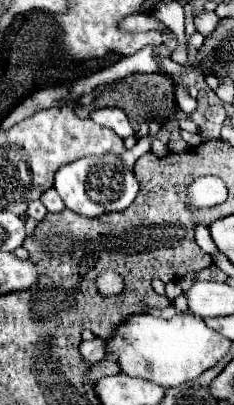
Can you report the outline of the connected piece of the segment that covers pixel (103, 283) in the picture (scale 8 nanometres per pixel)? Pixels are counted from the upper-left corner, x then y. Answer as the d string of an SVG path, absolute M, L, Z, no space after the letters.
M104 271L98 281L96 281L98 289L102 295L118 295L122 291L122 281L120 281L120 275L118 273L112 273L112 271Z

